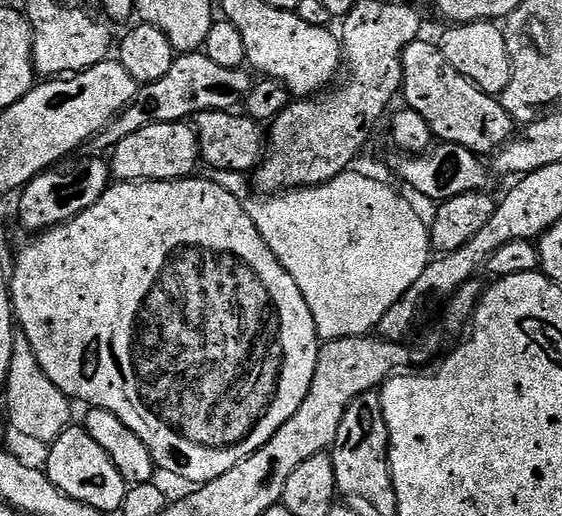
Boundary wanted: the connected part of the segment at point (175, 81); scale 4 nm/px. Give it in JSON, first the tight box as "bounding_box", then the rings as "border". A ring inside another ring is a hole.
{"bounding_box":[93,52,253,152],"border":[[[203,52],[179,54],[173,68],[169,68],[161,80],[148,82],[136,89],[132,102],[95,135],[93,146],[99,149],[96,151],[107,152],[125,140],[125,136],[133,136],[133,132],[141,132],[143,126],[154,122],[182,122],[201,111],[234,109],[234,105],[250,93],[253,80],[248,75],[250,73],[244,69],[224,68],[214,63]]]}

